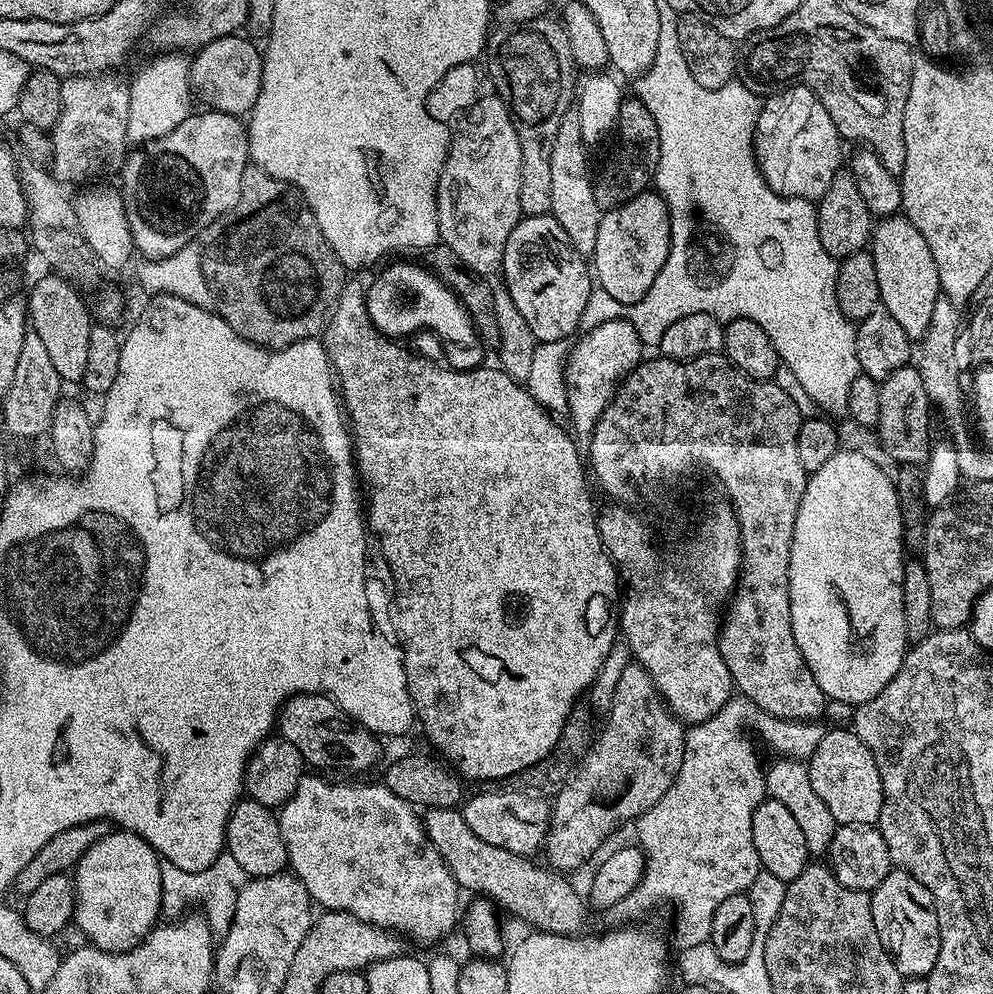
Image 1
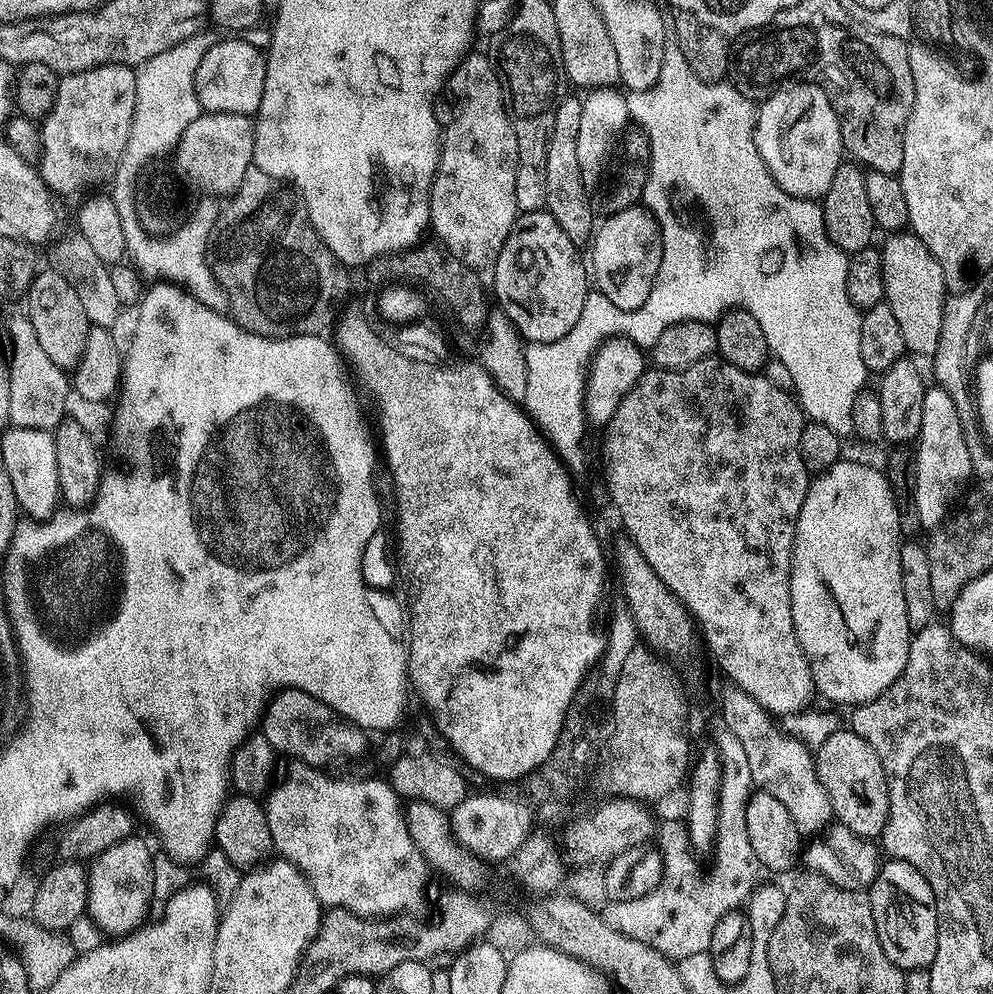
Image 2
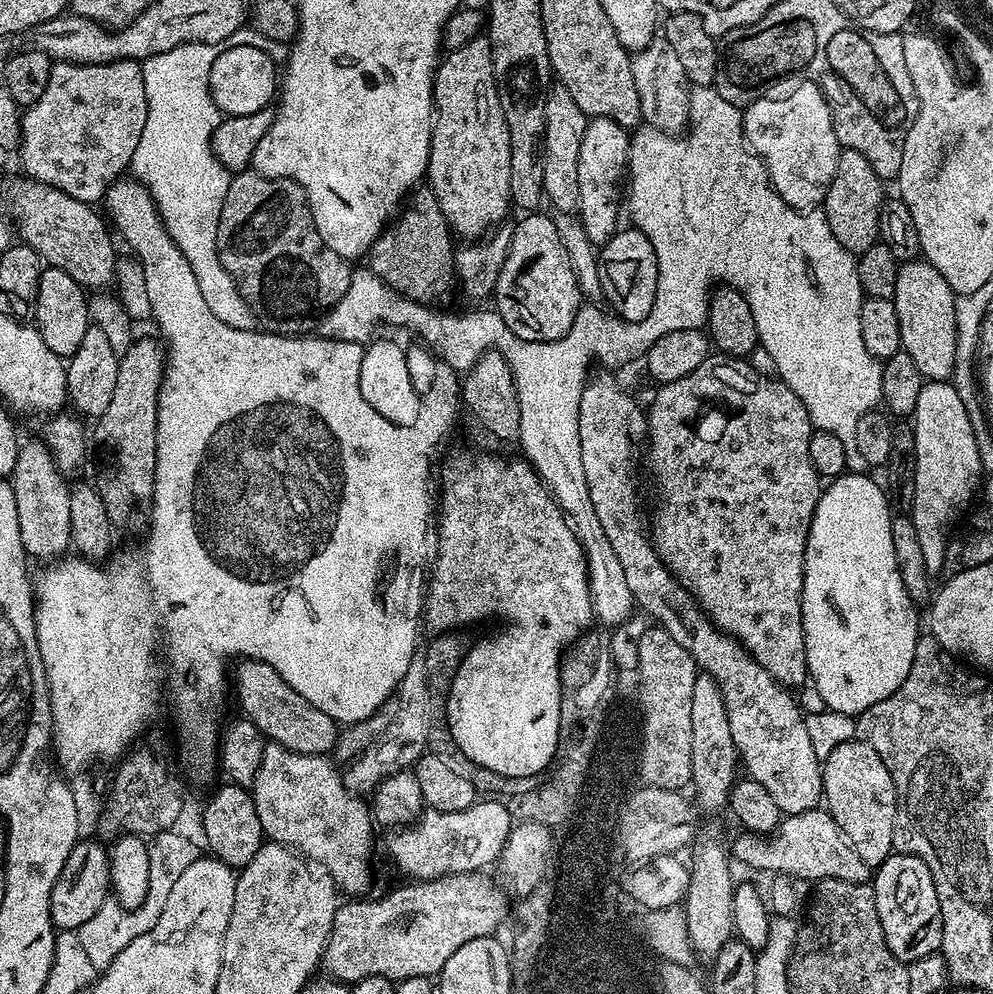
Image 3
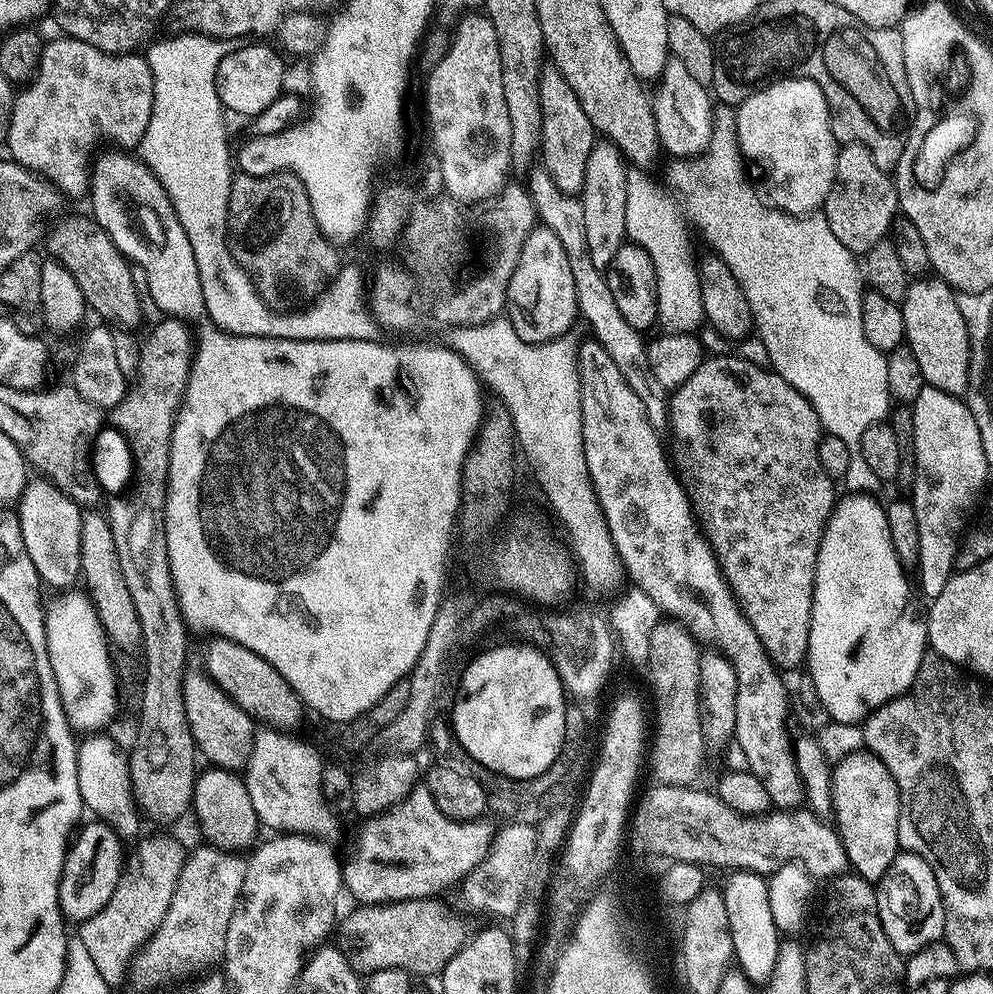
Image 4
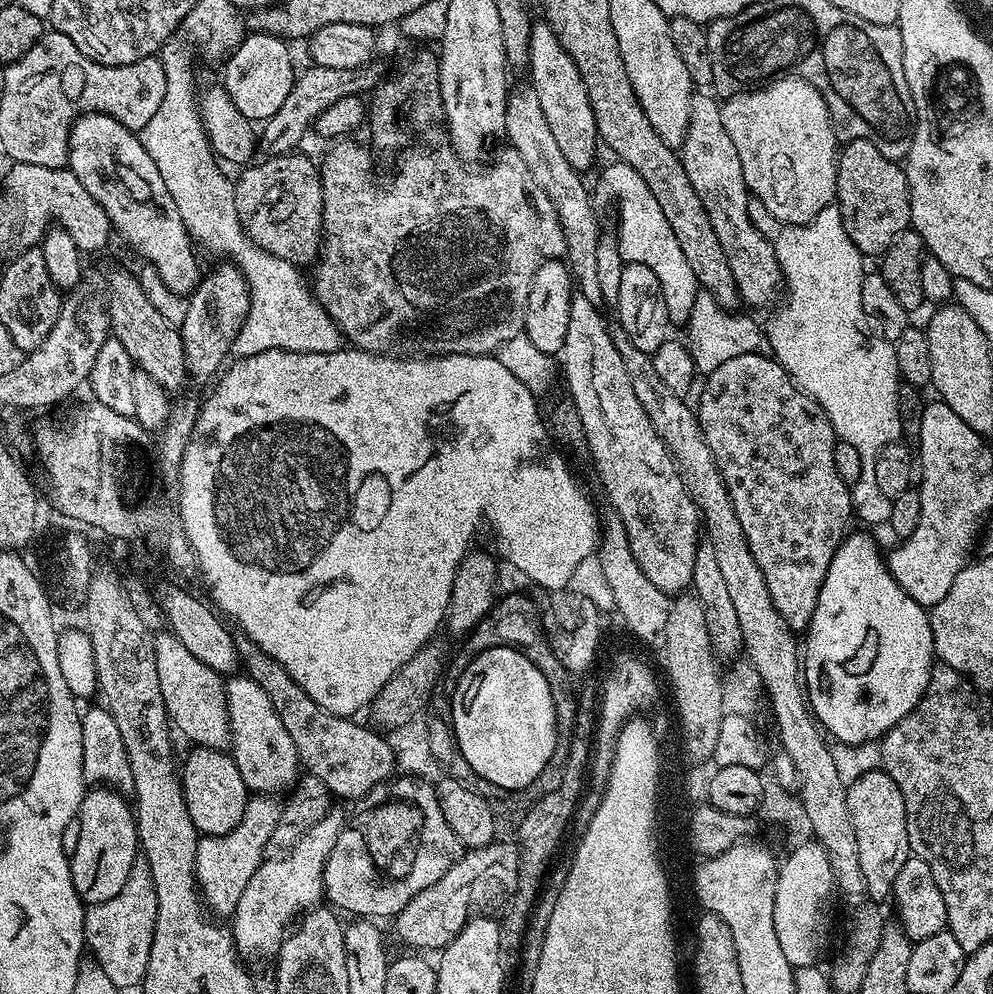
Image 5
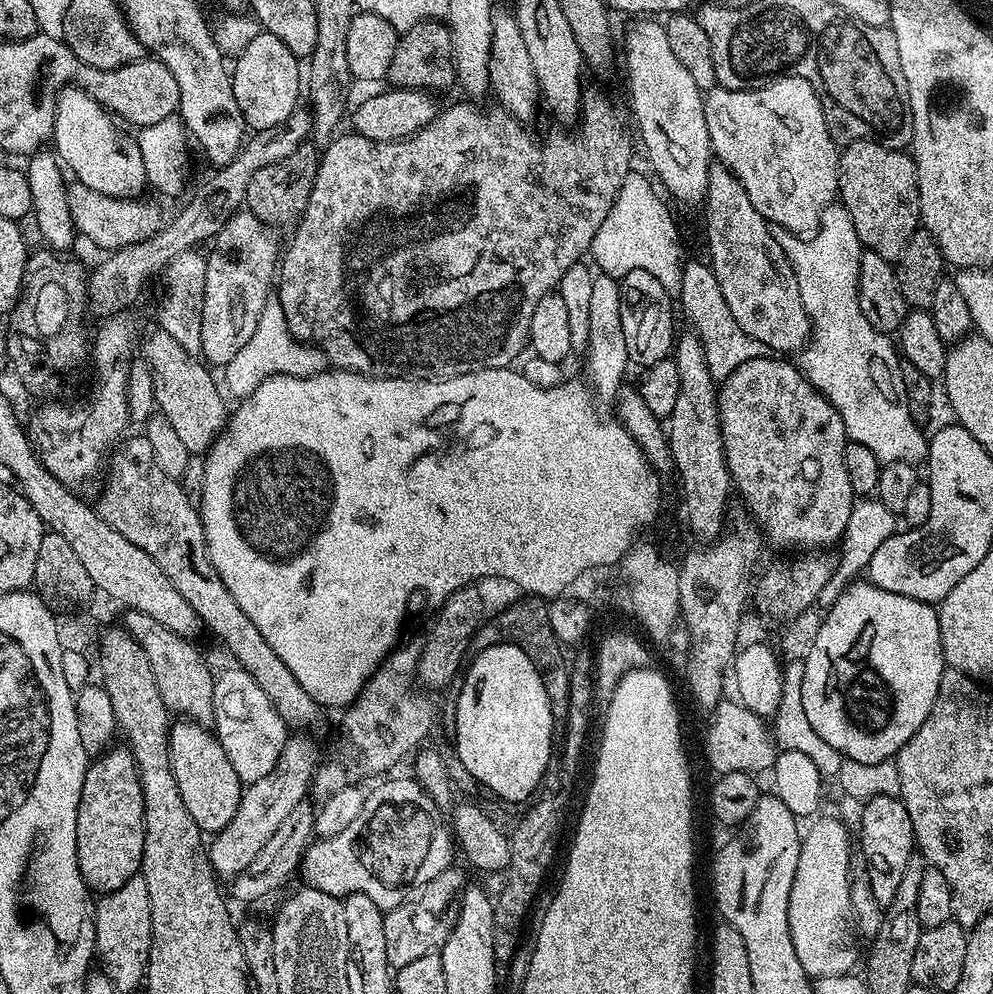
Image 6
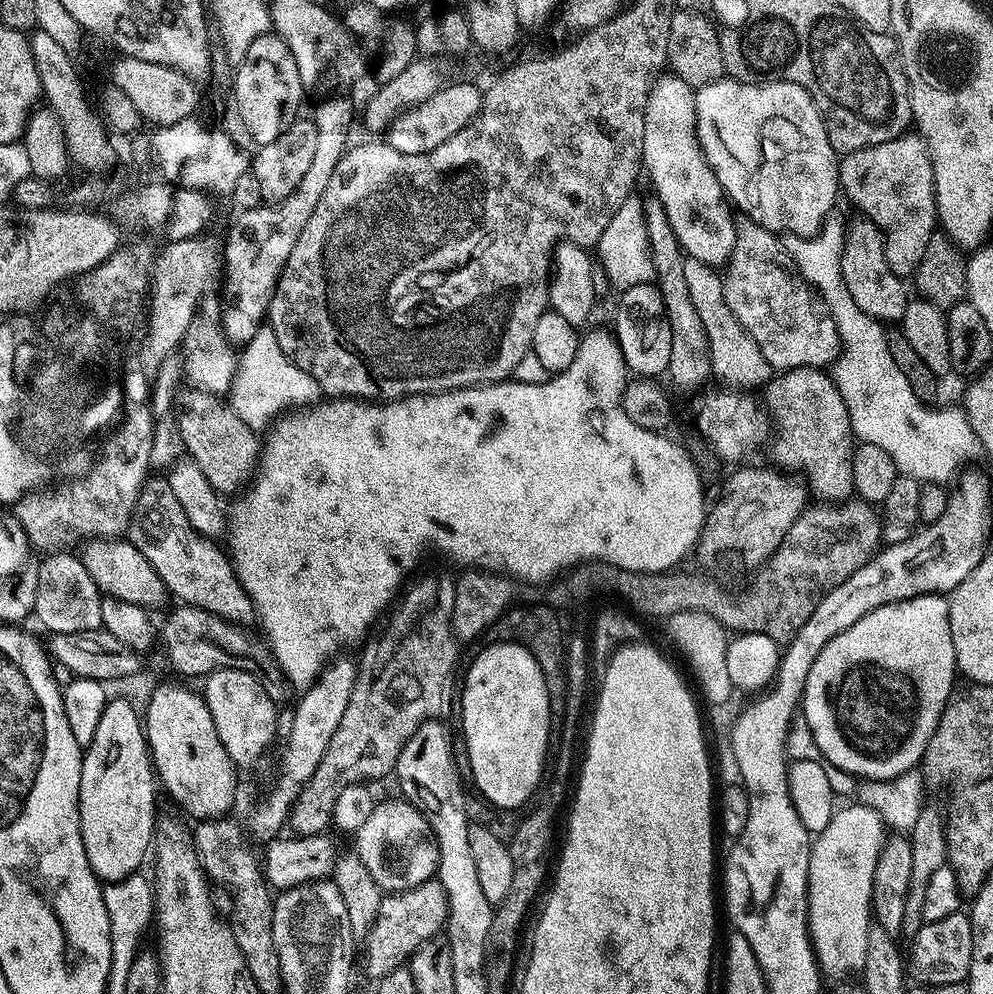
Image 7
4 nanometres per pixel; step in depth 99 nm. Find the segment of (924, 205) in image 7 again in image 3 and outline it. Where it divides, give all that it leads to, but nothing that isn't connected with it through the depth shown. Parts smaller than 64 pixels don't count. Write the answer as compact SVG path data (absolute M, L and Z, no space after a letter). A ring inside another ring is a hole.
M846 148L841 151L834 178L826 190L822 211L826 222L830 222L830 230L834 230L834 238L838 238L838 242L842 242L848 252L859 254L878 243L880 209L886 201L884 188L885 181L874 174L874 166L870 166L870 162L866 162L858 150Z

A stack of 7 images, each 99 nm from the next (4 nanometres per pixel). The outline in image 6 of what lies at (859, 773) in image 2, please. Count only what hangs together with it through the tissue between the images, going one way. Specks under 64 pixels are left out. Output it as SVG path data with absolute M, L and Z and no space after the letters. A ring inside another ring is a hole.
M872 796L863 801L860 812L860 840L858 836L858 852L868 864L870 887L874 889L874 898L882 906L887 906L894 898L894 893L902 882L902 874L906 874L906 866L914 855L912 823L910 814L906 814L906 806L896 796Z

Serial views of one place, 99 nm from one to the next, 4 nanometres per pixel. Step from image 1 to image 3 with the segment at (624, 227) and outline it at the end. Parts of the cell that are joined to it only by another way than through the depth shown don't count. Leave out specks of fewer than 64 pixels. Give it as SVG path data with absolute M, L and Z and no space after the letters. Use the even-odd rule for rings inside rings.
M635 226L627 227L621 227L599 249L600 286L603 299L608 299L607 307L621 320L636 324L646 318L654 306L658 290L658 262L650 238Z

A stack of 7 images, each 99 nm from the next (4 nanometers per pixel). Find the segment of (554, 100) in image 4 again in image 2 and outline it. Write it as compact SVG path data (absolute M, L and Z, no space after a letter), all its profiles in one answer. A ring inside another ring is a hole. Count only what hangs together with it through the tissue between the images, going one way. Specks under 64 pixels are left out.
M565 95L558 106L558 114L554 114L554 126L548 134L548 149L546 150L546 210L566 230L566 238L578 246L584 246L593 239L594 223L592 224L592 204L588 201L589 189L582 182L582 170L578 170L578 129L582 119L582 100L578 95Z

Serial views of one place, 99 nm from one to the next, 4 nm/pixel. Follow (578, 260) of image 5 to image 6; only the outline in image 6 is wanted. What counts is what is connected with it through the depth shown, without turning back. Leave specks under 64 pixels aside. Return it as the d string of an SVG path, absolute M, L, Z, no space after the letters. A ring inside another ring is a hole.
M497 11L492 17L488 86L491 95L493 97L496 95L495 103L525 126L531 125L530 122L535 118L536 111L541 111L542 97L534 74L534 66L530 62L530 54L526 51L522 30L518 30L518 22L511 11Z

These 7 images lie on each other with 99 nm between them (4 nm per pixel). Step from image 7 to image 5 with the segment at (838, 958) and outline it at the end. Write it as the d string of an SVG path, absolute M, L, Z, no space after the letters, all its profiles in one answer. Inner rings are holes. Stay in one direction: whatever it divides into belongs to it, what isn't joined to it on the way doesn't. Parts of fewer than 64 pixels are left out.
M810 839L808 840L806 843L804 844L798 844L795 845L795 847L793 847L791 849L791 851L793 851L792 853L789 854L788 857L783 859L781 859L779 861L778 864L778 886L776 887L776 889L774 890L774 931L777 932L778 934L778 946L782 946L782 955L784 957L786 957L786 962L790 962L793 966L793 969L798 969L798 968L811 968L813 967L813 965L815 965L817 963L816 959L819 958L820 956L820 951L823 950L824 948L824 943L827 942L828 940L828 912L827 912L827 908L828 908L828 899L831 898L832 896L832 892L833 892L833 896L834 896L834 889L836 888L836 879L834 878L834 874L832 873L832 871L830 870L830 858L828 857L828 855L826 854L826 850L823 848L823 846L821 844L817 844L815 839Z

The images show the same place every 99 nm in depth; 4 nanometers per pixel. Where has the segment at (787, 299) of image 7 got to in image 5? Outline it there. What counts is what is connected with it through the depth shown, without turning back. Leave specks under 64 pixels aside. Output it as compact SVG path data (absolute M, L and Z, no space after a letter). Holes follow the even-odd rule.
M700 94L693 99L688 132L678 155L690 178L690 186L694 186L698 198L702 198L702 206L706 206L710 226L714 226L714 234L718 234L718 243L726 253L726 263L734 274L741 301L752 308L775 305L782 296L784 271L778 266L772 241L757 230L750 218L750 193L742 174L738 150L734 150L734 142L730 142L730 134L726 134L721 101L716 101L715 95L708 95L712 94Z

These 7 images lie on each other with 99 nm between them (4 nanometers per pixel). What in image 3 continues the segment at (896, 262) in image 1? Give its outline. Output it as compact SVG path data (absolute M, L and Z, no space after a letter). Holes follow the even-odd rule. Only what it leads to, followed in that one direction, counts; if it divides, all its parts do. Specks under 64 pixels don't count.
M908 260L897 267L891 300L894 310L898 310L898 326L902 330L900 346L914 358L914 366L918 366L925 381L952 379L956 357L956 298L946 278L927 260Z

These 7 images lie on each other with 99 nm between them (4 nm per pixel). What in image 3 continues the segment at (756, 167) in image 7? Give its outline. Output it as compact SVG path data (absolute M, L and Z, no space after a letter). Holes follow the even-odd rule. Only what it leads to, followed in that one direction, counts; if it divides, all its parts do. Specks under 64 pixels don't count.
M800 82L785 96L767 96L743 109L745 141L763 160L773 190L785 202L792 208L815 209L823 205L842 151L834 134L832 107L824 91L811 82Z

